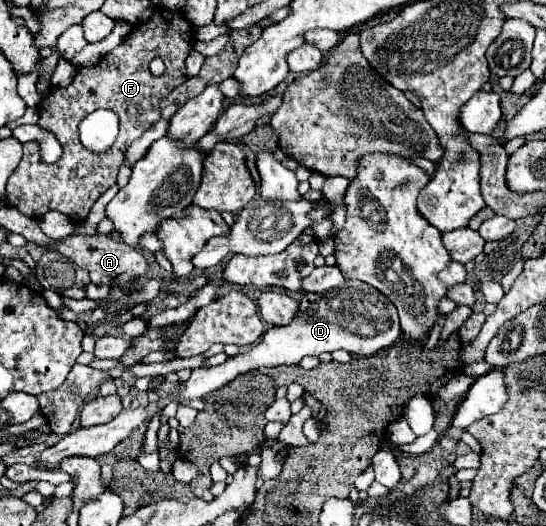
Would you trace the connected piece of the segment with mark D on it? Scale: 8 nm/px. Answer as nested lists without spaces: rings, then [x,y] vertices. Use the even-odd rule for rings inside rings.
[[[346,280],[344,288],[340,292],[324,292],[322,296],[318,294],[304,294],[302,302],[300,302],[300,312],[298,316],[292,320],[292,324],[282,326],[282,328],[270,328],[262,340],[258,344],[254,344],[248,352],[238,354],[228,358],[224,364],[214,366],[214,368],[196,368],[192,370],[192,376],[188,382],[182,384],[182,400],[194,400],[194,398],[204,398],[208,392],[214,392],[216,388],[222,388],[224,384],[228,384],[230,380],[234,380],[236,376],[248,372],[248,370],[256,370],[262,366],[282,366],[282,364],[298,364],[304,356],[318,356],[322,352],[334,352],[334,350],[346,350],[352,356],[372,356],[384,348],[390,348],[394,342],[398,342],[400,338],[400,324],[398,324],[398,314],[396,308],[390,300],[386,300],[386,296],[382,296],[382,292],[378,292],[376,288],[370,288],[366,282],[360,280]]]

